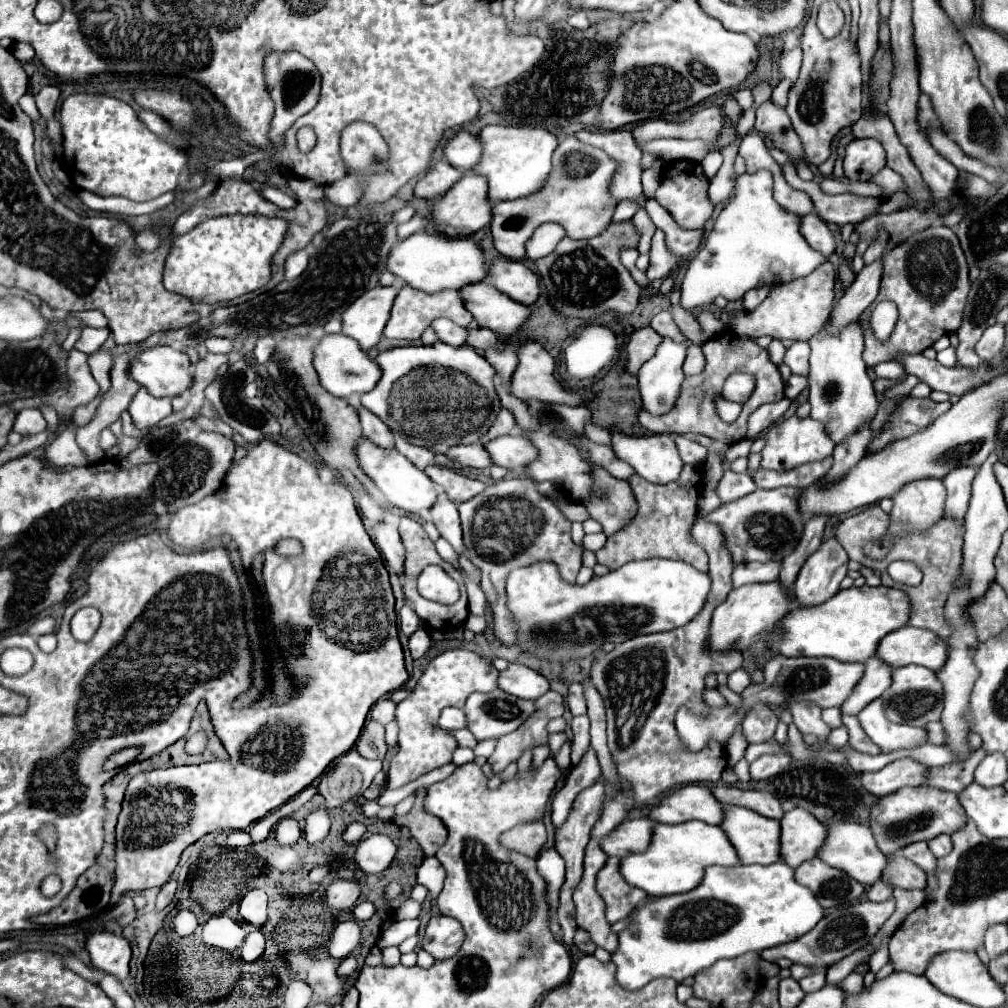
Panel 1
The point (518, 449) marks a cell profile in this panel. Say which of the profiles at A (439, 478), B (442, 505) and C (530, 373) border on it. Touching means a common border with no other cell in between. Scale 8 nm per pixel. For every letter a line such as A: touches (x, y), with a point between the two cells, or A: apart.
A: apart
B: apart
C: apart

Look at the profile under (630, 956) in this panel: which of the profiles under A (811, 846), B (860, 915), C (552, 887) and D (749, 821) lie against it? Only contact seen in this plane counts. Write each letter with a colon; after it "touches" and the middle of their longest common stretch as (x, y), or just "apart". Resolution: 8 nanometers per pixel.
A: touches (787, 865)
B: touches (795, 938)
C: apart
D: touches (759, 863)

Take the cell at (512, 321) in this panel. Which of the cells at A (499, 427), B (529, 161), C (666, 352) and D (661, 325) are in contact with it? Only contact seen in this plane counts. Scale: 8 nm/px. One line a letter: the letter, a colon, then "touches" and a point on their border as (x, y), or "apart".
A: apart
B: apart
C: apart
D: apart

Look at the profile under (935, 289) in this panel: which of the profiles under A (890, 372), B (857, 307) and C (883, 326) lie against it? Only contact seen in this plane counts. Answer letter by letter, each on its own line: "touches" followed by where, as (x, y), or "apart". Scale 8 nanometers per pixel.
A: touches (885, 361)
B: touches (878, 290)
C: touches (894, 323)

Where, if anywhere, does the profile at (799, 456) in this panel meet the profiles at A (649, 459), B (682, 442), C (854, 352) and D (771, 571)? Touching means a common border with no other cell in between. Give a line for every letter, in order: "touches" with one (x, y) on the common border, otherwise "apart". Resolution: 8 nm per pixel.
A: apart
B: apart
C: touches (824, 429)
D: apart

